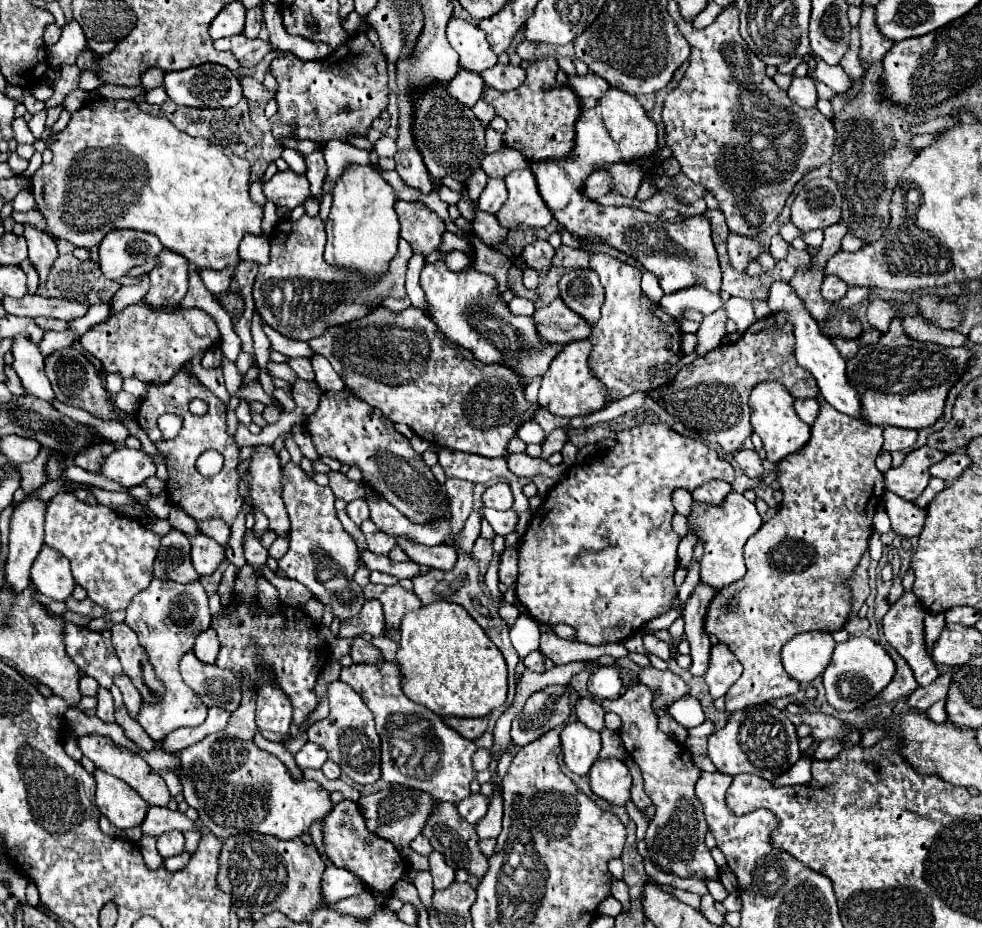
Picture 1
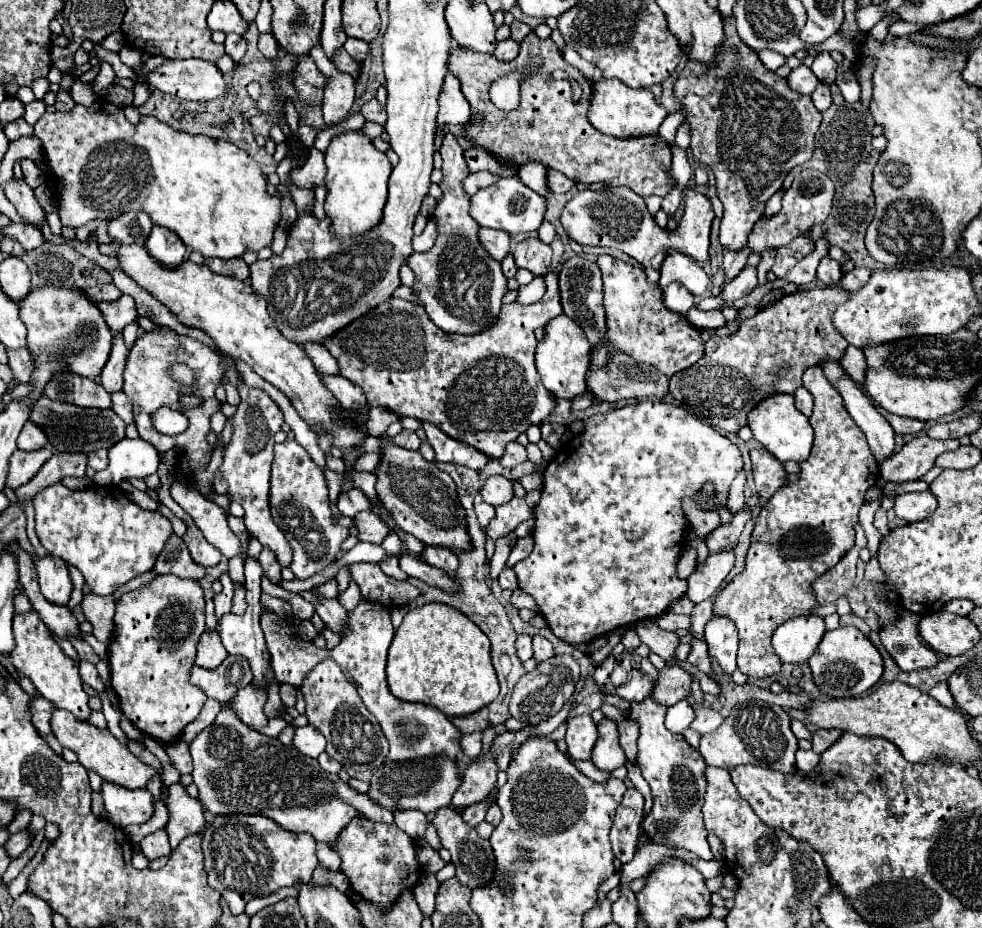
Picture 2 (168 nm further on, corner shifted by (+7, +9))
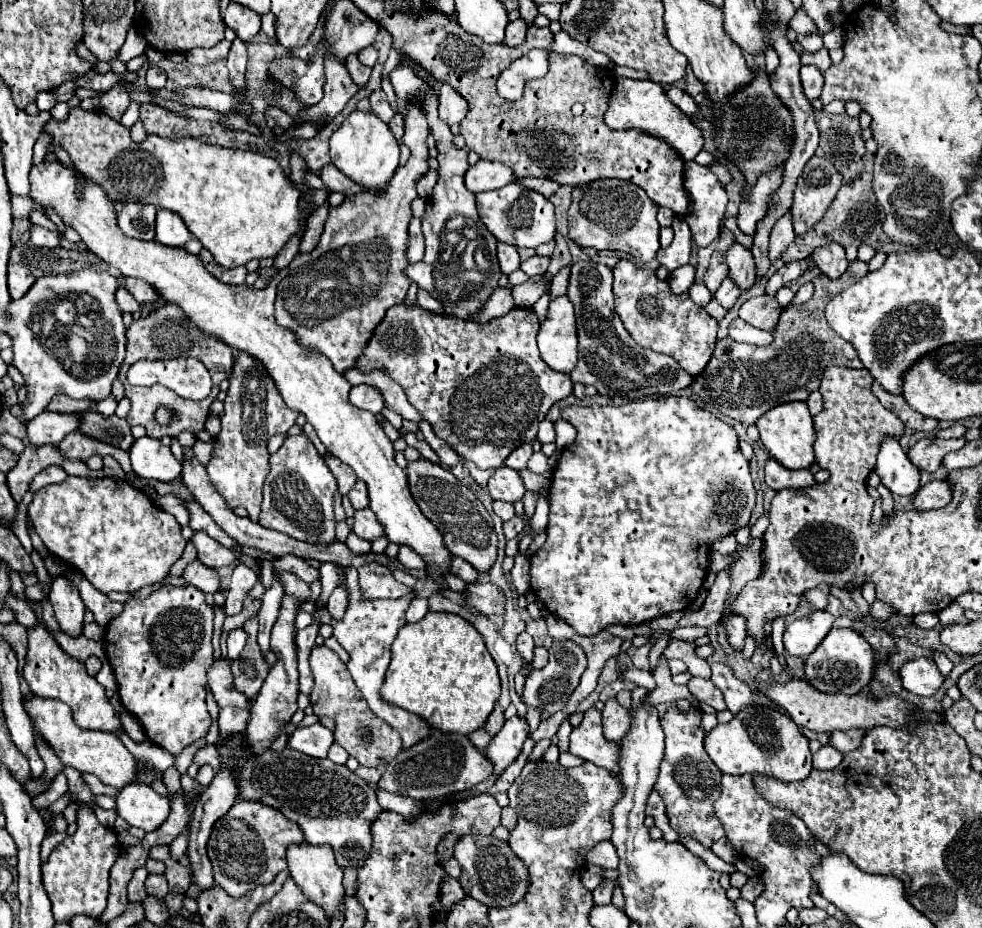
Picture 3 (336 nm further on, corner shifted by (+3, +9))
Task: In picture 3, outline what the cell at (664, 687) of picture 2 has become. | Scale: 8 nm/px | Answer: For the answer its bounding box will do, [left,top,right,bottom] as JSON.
[689,679,725,711]

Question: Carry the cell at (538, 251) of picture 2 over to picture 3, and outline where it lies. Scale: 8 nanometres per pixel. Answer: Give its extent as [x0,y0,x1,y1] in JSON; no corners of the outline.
[521,255,551,275]

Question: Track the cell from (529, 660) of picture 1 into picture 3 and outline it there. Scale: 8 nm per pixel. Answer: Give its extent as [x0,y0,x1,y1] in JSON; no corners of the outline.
[517,633,533,663]

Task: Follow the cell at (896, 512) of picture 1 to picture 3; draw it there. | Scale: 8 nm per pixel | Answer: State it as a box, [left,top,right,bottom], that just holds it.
[913,481,949,511]

